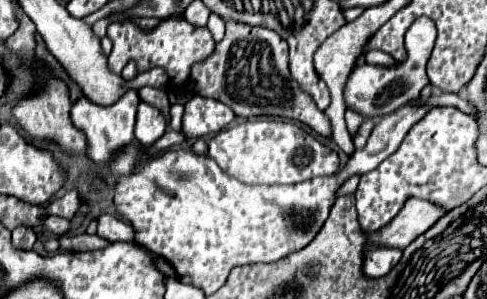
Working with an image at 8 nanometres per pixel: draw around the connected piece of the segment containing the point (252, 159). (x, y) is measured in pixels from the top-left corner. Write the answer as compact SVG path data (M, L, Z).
M269 118L245 120L217 132L209 140L209 156L243 184L299 184L315 176L333 176L339 170L339 156L311 134L293 123Z

